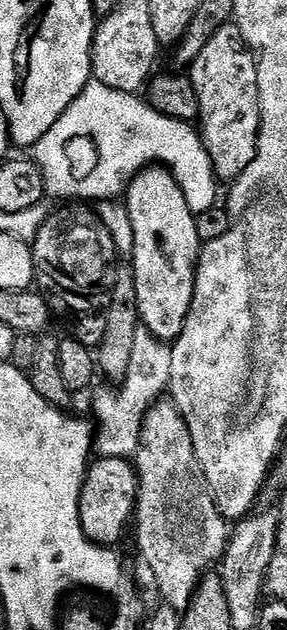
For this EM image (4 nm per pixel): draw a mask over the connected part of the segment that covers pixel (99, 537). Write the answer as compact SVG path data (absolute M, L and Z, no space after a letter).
M99 458L87 469L87 476L83 479L83 489L79 499L79 517L81 530L87 535L92 544L99 544L102 548L118 545L123 535L128 535L135 518L135 504L139 500L139 473L130 459Z

